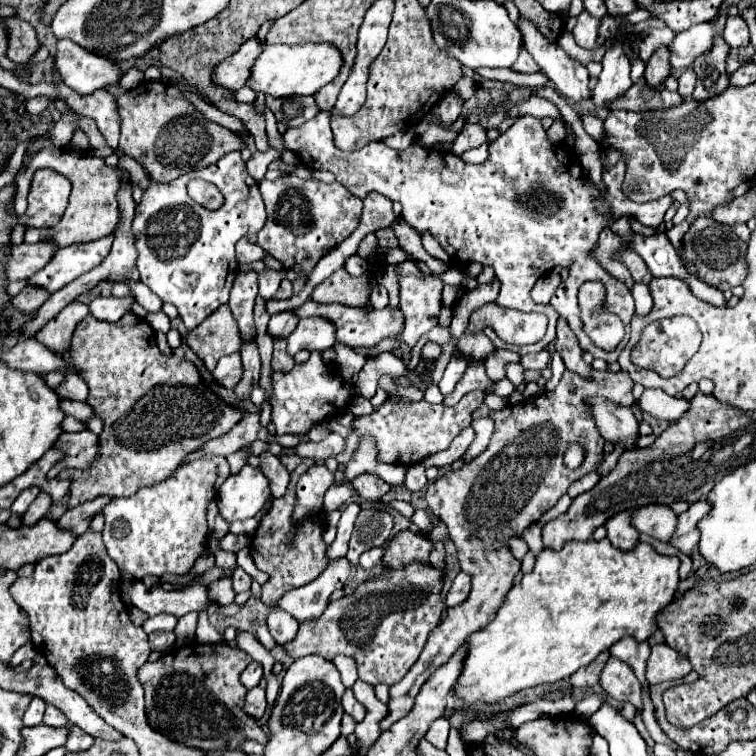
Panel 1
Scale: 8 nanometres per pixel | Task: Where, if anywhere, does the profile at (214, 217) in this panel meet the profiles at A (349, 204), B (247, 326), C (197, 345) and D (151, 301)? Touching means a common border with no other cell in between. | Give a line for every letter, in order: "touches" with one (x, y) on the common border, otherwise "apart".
A: touches (264, 206)
B: touches (232, 287)
C: touches (208, 316)
D: touches (152, 291)

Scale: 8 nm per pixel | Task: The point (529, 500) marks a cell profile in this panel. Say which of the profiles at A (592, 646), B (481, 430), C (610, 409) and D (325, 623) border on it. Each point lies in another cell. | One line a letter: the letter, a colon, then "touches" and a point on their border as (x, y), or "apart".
A: touches (494, 615)
B: touches (490, 437)
C: touches (592, 413)
D: touches (418, 655)

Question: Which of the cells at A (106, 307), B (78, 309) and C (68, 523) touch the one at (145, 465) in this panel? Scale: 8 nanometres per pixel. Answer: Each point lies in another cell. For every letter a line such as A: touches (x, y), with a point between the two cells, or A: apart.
A: touches (105, 320)
B: touches (74, 331)
C: touches (91, 499)

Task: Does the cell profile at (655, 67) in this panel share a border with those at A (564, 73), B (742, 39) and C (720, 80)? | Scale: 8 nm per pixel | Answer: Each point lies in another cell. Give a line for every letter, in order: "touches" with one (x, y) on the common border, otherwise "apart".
A: apart
B: apart
C: apart

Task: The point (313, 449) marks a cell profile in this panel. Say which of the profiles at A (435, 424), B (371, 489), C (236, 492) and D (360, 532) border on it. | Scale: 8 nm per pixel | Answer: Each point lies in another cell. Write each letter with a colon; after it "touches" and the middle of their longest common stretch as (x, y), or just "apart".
A: touches (344, 449)
B: apart
C: apart
D: apart

